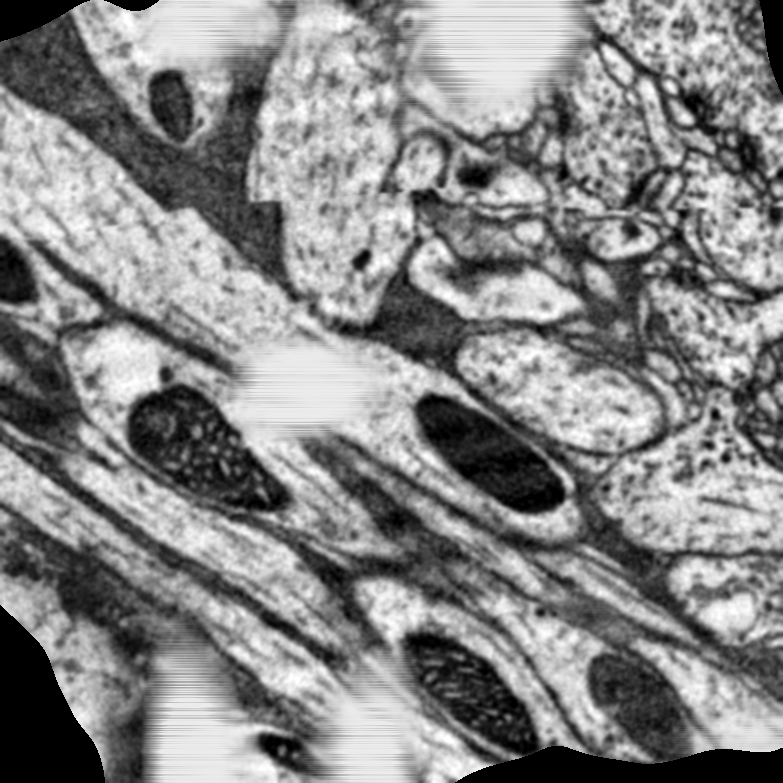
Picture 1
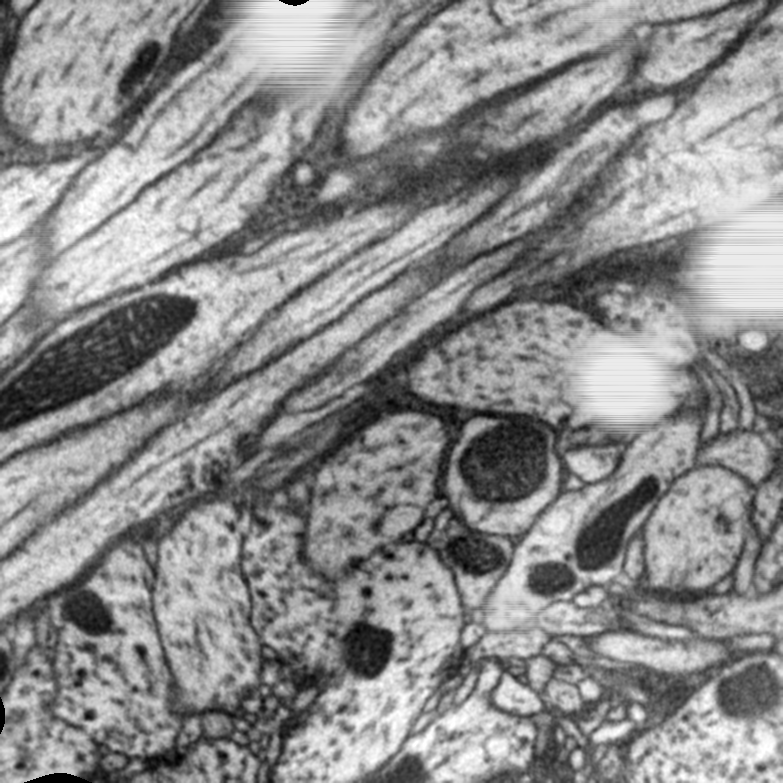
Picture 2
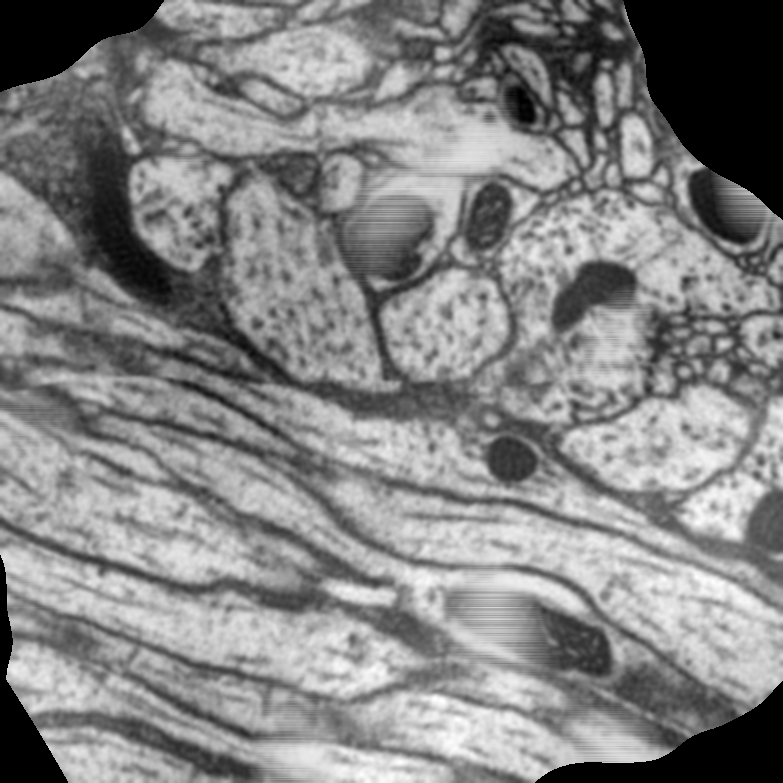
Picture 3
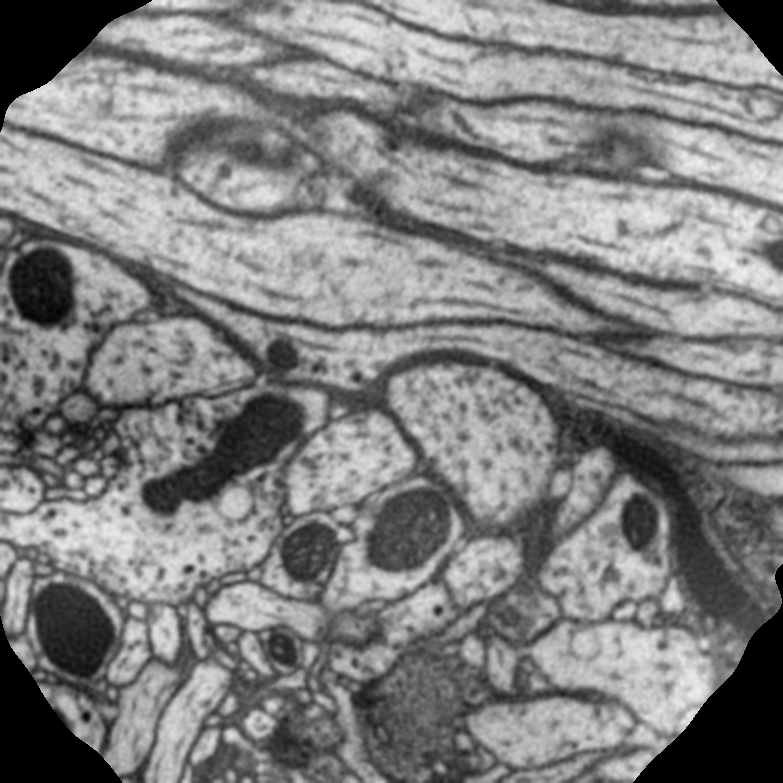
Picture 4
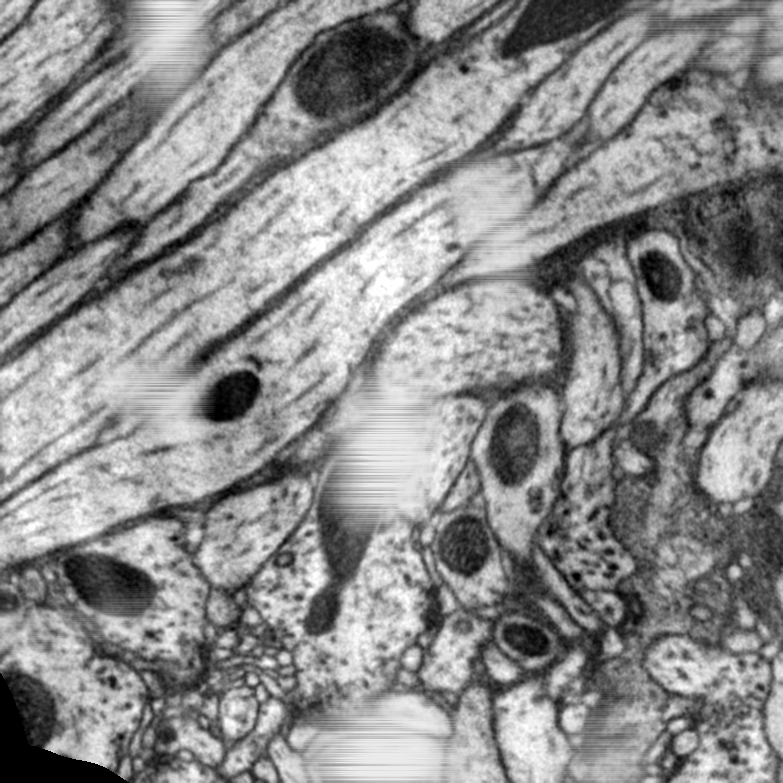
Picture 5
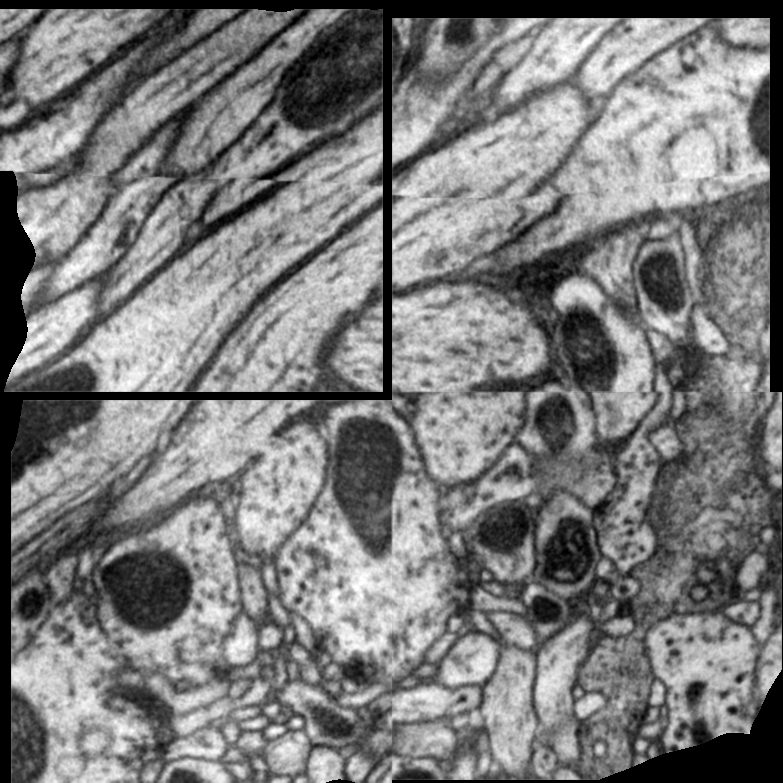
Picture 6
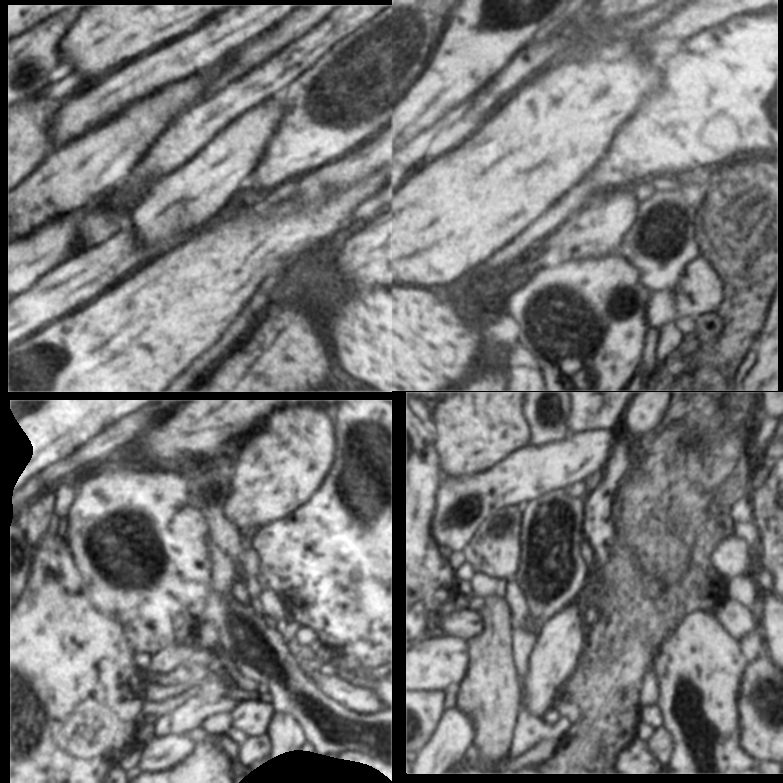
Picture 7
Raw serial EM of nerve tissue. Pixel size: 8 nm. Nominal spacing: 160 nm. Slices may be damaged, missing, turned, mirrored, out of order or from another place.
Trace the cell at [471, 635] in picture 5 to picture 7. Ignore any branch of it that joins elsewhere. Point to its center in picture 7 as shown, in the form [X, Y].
[432, 664]

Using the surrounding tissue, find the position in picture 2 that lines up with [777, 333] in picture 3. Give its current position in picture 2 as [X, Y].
[230, 780]

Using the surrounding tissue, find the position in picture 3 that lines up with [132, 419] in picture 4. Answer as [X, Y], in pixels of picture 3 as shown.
[672, 391]

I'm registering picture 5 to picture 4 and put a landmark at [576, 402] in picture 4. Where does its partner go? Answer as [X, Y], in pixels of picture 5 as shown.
[546, 259]

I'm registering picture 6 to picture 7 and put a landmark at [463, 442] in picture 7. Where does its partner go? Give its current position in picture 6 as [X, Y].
[462, 430]

